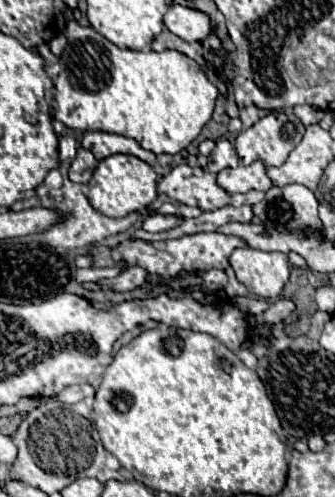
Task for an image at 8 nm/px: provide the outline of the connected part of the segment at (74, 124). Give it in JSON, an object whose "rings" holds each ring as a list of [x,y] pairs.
{"rings":[[[72,21],[64,35],[68,39],[68,45],[64,47],[60,55],[62,71],[58,79],[54,81],[58,93],[56,93],[56,119],[64,123],[70,129],[76,131],[106,131],[106,133],[118,133],[124,137],[136,139],[144,149],[160,153],[180,153],[186,149],[202,131],[202,127],[210,121],[214,111],[214,101],[218,97],[218,89],[208,81],[202,67],[178,51],[132,51],[122,49],[110,43],[106,37],[102,37],[92,27],[82,27],[76,21]]]}

